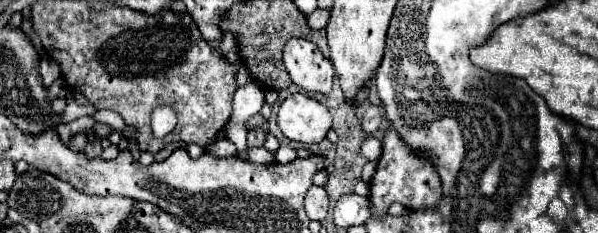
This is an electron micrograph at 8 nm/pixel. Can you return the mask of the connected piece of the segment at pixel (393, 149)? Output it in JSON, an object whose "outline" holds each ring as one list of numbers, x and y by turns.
{"outline":[[387,129,385,141,383,141,383,153,381,153,379,167,375,173,377,175,369,183,369,187,371,187,369,201,373,205,373,217,387,215,387,209,391,207,391,203,401,203,409,211,419,211,419,209,433,207,441,199,439,177,437,177,437,171,433,169,431,161,411,153,393,129]]}

